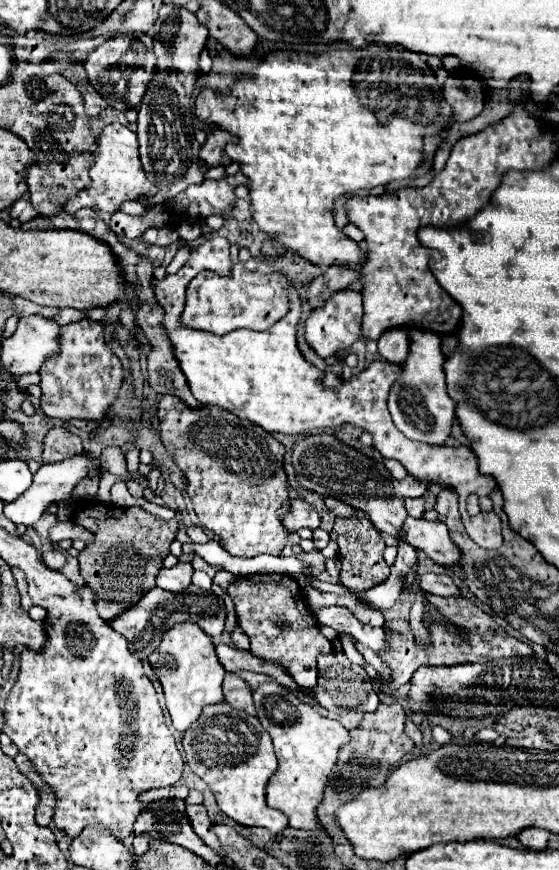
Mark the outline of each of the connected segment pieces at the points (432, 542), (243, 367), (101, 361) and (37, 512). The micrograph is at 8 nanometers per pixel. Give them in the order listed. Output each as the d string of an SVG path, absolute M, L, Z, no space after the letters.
M406 517L400 529L400 539L438 565L456 565L456 557L460 557L456 545L452 545L448 537L448 529L436 521Z
M212 237L204 245L190 251L188 261L184 267L174 273L166 275L164 279L152 277L152 289L156 295L158 305L164 309L162 327L172 343L174 357L188 381L192 395L202 405L214 405L226 409L240 419L248 419L254 425L266 429L268 433L294 433L300 435L314 427L338 427L342 423L352 423L362 427L364 431L374 435L374 447L382 453L382 457L396 459L404 465L408 475L428 481L440 483L458 493L462 523L470 539L484 549L498 549L502 541L500 533L500 519L494 511L470 517L466 513L468 495L488 495L496 489L492 477L484 477L478 471L478 461L468 447L436 447L424 445L418 441L410 441L404 437L392 423L390 411L386 407L388 391L400 373L400 367L388 361L374 361L366 367L360 375L350 381L342 381L332 373L320 377L320 371L310 365L296 347L296 327L300 319L300 297L294 289L288 291L290 297L290 311L274 323L266 331L254 329L234 329L222 337L196 331L186 327L180 321L180 315L186 305L186 287L200 271L214 271L222 277L230 275L228 255L230 243L224 237Z
M82 319L60 327L62 347L40 367L42 411L54 419L92 419L106 415L108 405L116 399L122 385L122 365L104 343L104 327L96 321Z
M76 455L76 457L70 457L66 461L60 461L60 463L52 463L52 465L40 465L40 469L36 471L34 475L34 481L32 485L16 499L16 501L10 501L10 503L4 503L4 517L8 517L14 525L34 525L42 513L46 511L46 507L50 503L62 503L68 499L68 495L72 493L76 481L80 481L82 477L86 475L92 475L92 473L98 473L100 471L100 461L98 459L92 459L88 455Z

